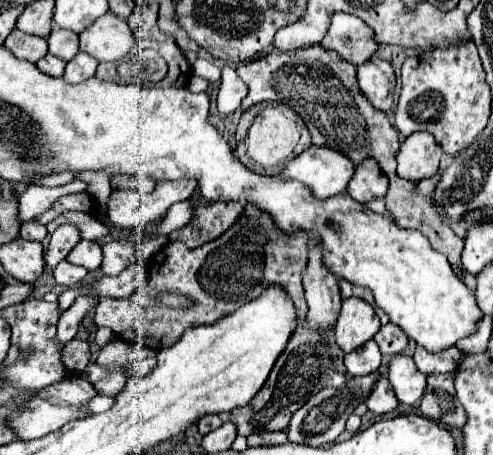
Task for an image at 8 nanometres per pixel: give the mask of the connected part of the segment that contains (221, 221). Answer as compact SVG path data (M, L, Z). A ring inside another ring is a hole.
M215 201L209 205L199 205L193 211L193 219L183 229L173 231L169 239L181 241L189 249L195 249L225 233L227 227L235 223L241 211L243 203L239 201Z

